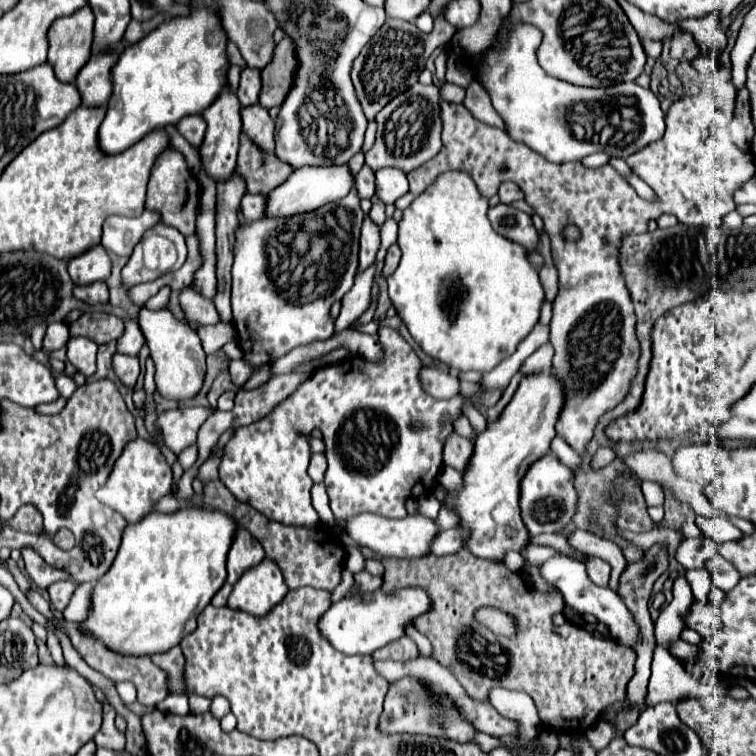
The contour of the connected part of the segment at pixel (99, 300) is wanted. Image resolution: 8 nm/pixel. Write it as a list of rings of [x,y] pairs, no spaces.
[[[93,282],[87,286],[75,286],[73,296],[85,304],[107,304],[109,302],[109,292],[105,282]]]

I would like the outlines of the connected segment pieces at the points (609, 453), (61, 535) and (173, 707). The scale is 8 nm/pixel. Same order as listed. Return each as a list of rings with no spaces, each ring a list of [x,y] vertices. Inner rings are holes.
[[[603,448],[603,450],[599,450],[599,452],[595,454],[591,466],[593,466],[593,468],[601,468],[601,466],[609,464],[611,460],[615,460],[615,452],[613,452],[611,448]]]
[[[69,530],[57,532],[57,534],[53,536],[53,542],[55,542],[61,550],[71,550],[71,548],[75,546],[75,538],[73,538],[73,534],[71,534]]]
[[[169,694],[161,704],[155,706],[161,712],[171,712],[171,714],[189,714],[189,704],[187,704],[187,696],[185,694]]]

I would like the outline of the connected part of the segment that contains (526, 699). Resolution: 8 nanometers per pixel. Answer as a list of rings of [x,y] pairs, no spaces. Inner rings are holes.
[[[491,688],[489,702],[507,718],[523,724],[521,738],[535,738],[539,734],[537,726],[541,724],[541,720],[537,716],[537,708],[529,694],[505,690],[505,688]]]

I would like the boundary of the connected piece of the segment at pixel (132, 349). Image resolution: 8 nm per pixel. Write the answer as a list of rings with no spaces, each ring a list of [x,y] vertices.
[[[123,320],[123,324],[125,324],[125,332],[117,340],[117,352],[137,356],[141,346],[145,344],[145,336],[143,336],[137,320]]]

